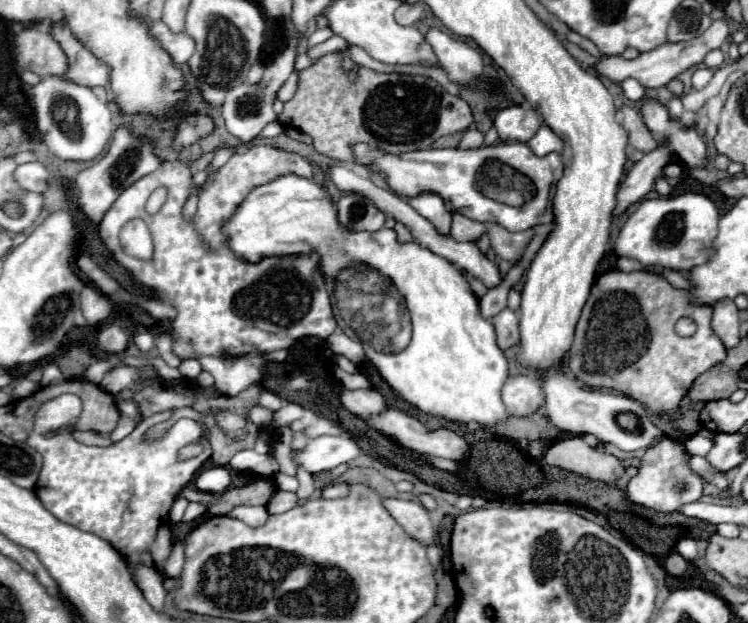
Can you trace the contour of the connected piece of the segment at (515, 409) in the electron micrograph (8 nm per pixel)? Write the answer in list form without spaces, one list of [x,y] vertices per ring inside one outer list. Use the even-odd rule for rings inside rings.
[[[511,376],[503,386],[503,402],[513,416],[529,416],[545,406],[541,384],[535,376]]]

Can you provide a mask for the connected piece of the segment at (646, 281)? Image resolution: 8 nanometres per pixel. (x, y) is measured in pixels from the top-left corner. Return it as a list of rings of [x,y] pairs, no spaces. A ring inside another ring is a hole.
[[[607,272],[599,276],[591,288],[589,300],[583,308],[583,314],[577,322],[575,340],[565,354],[565,364],[571,370],[575,378],[579,378],[589,388],[609,388],[617,390],[637,402],[641,402],[647,410],[651,410],[657,416],[669,416],[673,422],[679,404],[689,392],[691,384],[707,372],[711,366],[719,364],[727,356],[727,348],[723,342],[713,334],[711,326],[711,308],[709,306],[695,306],[691,302],[689,290],[677,290],[673,288],[665,278],[647,274],[647,272]],[[689,316],[697,322],[697,332],[689,338],[677,338],[675,324],[679,318]]]

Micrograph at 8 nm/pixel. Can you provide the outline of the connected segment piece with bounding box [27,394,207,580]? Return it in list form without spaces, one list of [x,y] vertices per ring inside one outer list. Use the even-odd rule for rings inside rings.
[[[63,394],[39,410],[33,434],[27,438],[29,446],[43,456],[43,468],[33,488],[37,498],[59,520],[107,540],[131,568],[153,568],[165,580],[167,576],[163,572],[163,564],[173,548],[169,510],[181,488],[193,480],[195,472],[207,458],[179,458],[181,444],[189,444],[189,440],[179,434],[179,422],[175,422],[161,440],[145,440],[149,428],[169,420],[169,410],[145,418],[129,436],[109,448],[85,446],[79,444],[69,432],[58,432],[64,425],[73,426],[80,413],[81,400],[75,394]],[[54,431],[55,436],[47,436],[46,433]]]

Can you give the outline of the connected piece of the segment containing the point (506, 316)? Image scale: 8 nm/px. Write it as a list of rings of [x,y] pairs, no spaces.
[[[505,308],[491,322],[497,330],[497,344],[501,350],[507,350],[507,348],[519,344],[519,318],[513,310]]]

